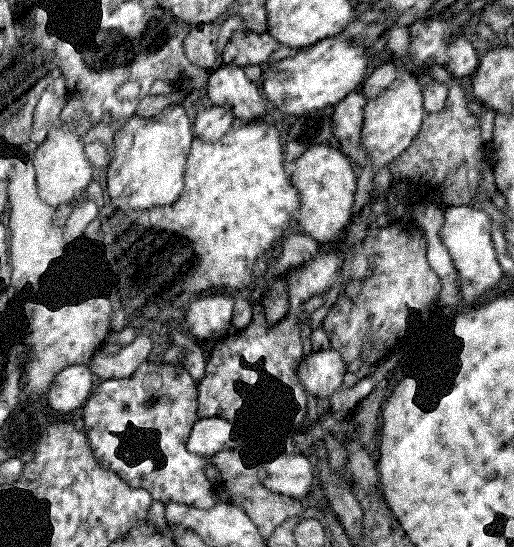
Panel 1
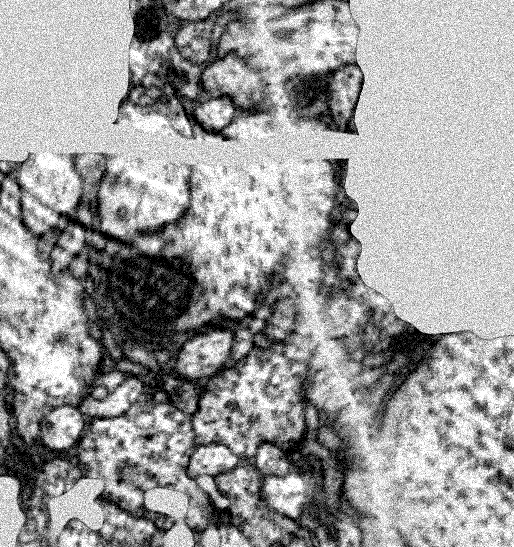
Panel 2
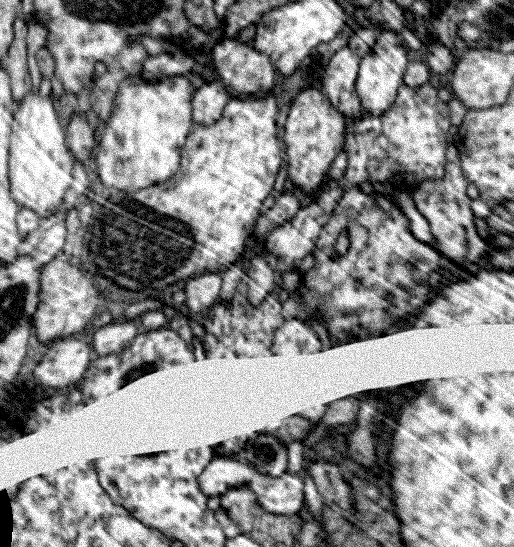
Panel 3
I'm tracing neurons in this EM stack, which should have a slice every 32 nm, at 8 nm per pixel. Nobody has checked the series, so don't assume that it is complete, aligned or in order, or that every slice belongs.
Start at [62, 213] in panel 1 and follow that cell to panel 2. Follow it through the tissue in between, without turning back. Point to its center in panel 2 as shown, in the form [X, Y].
[47, 243]

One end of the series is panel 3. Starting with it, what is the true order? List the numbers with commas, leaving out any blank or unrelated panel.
3, 1, 2

